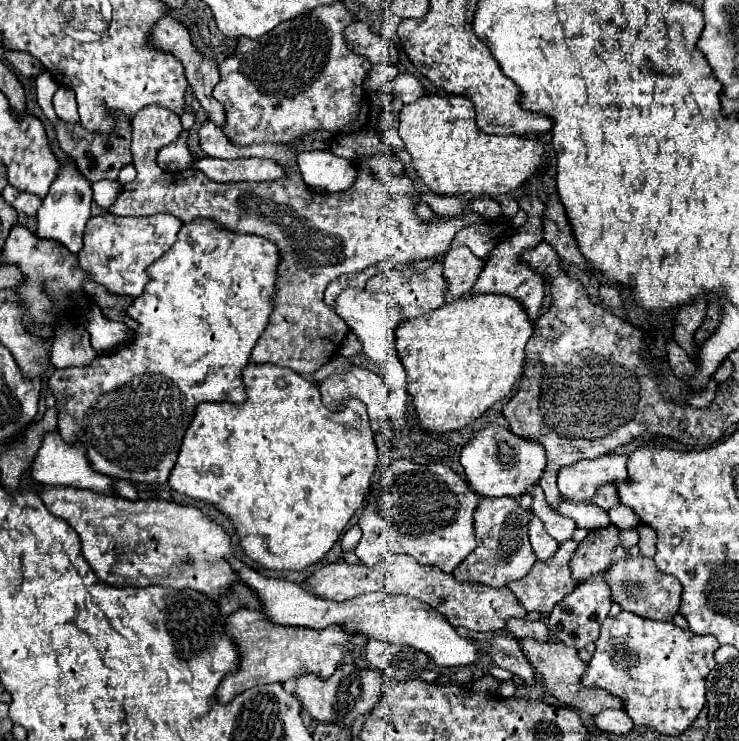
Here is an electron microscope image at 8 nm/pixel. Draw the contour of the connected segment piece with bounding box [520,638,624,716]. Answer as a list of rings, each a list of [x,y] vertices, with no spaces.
[[[532,638],[522,640],[520,648],[526,654],[526,658],[530,660],[530,664],[534,666],[536,674],[540,674],[544,678],[548,692],[554,698],[558,698],[562,704],[574,706],[576,710],[592,714],[592,716],[596,716],[598,712],[604,712],[604,710],[622,710],[624,708],[624,704],[620,704],[620,700],[616,700],[616,696],[612,696],[610,692],[604,692],[604,688],[584,688],[580,684],[580,676],[584,674],[584,668],[588,668],[588,664],[578,658],[576,648],[570,648],[560,642],[550,642],[550,640],[538,642]]]

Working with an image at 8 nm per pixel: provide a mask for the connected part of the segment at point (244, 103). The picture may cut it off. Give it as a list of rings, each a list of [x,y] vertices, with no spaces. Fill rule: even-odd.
[[[342,2],[314,8],[312,12],[298,16],[296,20],[278,24],[274,32],[258,40],[240,38],[232,56],[220,64],[220,82],[214,86],[212,96],[224,104],[226,126],[224,134],[236,146],[250,146],[260,142],[288,142],[310,130],[328,130],[334,136],[360,130],[368,122],[370,106],[364,80],[368,78],[372,64],[364,56],[356,56],[348,50],[342,30],[352,22],[352,14]]]

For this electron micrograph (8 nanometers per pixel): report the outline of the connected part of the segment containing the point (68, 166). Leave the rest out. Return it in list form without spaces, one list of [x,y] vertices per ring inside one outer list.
[[[66,158],[66,162],[60,162],[56,180],[50,186],[50,192],[42,198],[42,206],[38,208],[36,236],[54,238],[60,244],[64,244],[70,252],[78,254],[82,248],[84,226],[90,218],[90,204],[92,204],[92,182],[88,182],[86,176],[78,172],[76,162],[72,162],[72,158]]]

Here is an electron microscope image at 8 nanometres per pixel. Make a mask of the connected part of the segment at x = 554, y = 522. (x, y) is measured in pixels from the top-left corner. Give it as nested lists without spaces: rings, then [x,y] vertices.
[[[536,484],[536,488],[532,490],[532,512],[542,520],[542,524],[546,526],[546,532],[558,540],[570,540],[576,524],[572,518],[560,518],[560,514],[548,506],[542,488]]]

